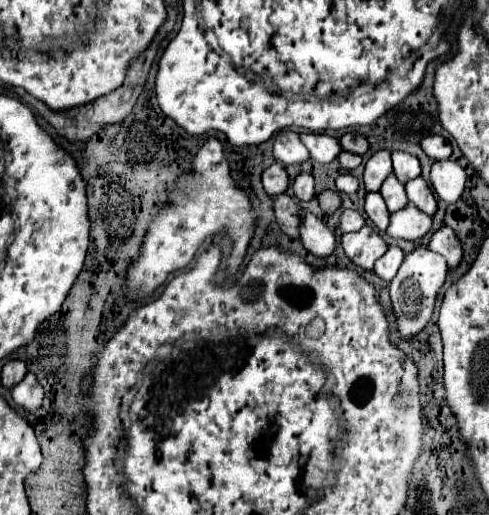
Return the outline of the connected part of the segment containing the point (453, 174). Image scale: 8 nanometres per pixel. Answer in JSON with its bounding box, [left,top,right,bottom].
[431,160,467,204]

